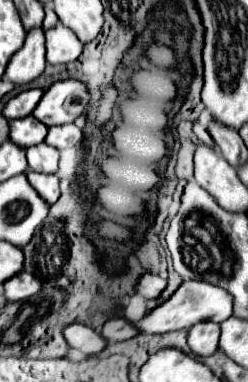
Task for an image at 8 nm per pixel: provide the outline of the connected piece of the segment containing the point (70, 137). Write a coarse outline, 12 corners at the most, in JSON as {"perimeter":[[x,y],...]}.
{"perimeter":[[77,125],[49,127],[45,143],[57,149],[71,149],[81,143]]}

